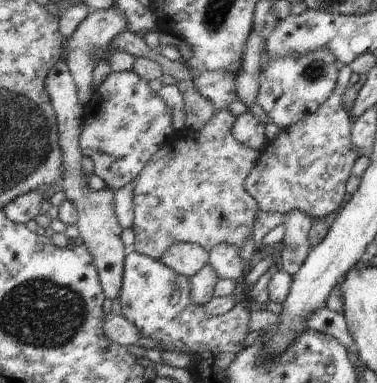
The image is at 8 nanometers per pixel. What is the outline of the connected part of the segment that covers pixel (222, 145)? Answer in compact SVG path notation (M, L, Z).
M230 110L217 112L211 121L199 131L174 131L163 147L152 157L137 178L133 192L134 221L131 227L135 242L131 249L155 259L176 243L194 243L203 246L209 253L222 243L238 248L250 238L254 230L256 212L260 210L257 199L246 190L245 182L261 158L261 151L238 142L232 134L236 117Z

